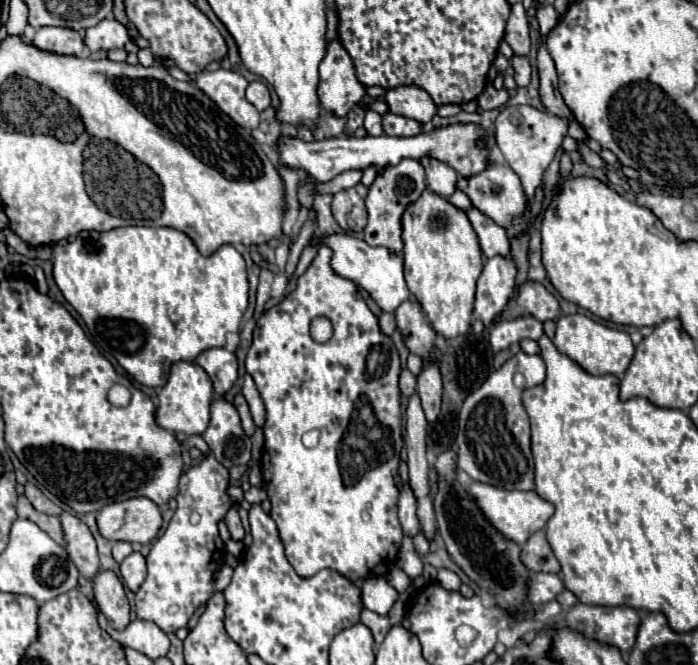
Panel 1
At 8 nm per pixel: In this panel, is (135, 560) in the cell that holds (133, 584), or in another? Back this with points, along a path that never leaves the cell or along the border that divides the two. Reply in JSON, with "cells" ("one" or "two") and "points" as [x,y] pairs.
{"cells":"one","points":[[134,572]]}

